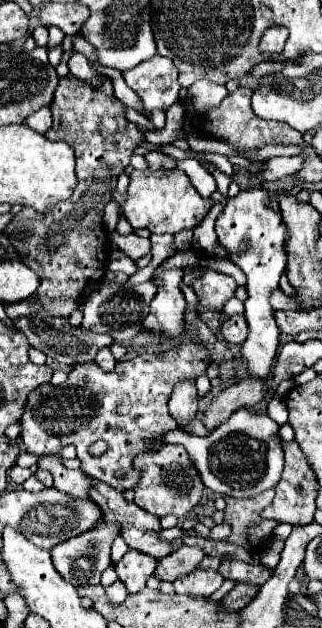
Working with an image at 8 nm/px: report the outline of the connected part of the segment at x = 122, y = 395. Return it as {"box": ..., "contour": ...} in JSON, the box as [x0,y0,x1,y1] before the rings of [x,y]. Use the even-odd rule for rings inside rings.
{"box":[21,336,209,490],"contour":[[[187,336],[185,342],[181,344],[181,348],[173,348],[165,358],[145,352],[145,354],[135,356],[133,360],[119,362],[113,372],[103,372],[97,366],[97,362],[79,364],[69,372],[69,380],[63,382],[61,386],[53,386],[53,384],[37,386],[33,390],[33,394],[27,398],[27,404],[25,404],[25,410],[21,416],[23,446],[29,454],[43,456],[43,454],[57,454],[65,446],[73,444],[77,448],[77,458],[81,460],[81,468],[87,474],[91,474],[91,478],[101,480],[117,490],[129,490],[139,480],[139,472],[133,470],[133,466],[131,466],[133,456],[137,456],[143,450],[151,450],[149,446],[143,444],[143,440],[157,438],[163,432],[177,428],[177,422],[171,418],[171,414],[167,410],[167,400],[169,400],[169,394],[171,394],[175,382],[179,382],[181,378],[195,380],[207,368],[207,362],[209,362],[207,350],[201,344],[197,344],[191,336]],[[97,440],[107,442],[107,452],[101,456],[89,454],[89,446]],[[117,472],[125,472],[125,476],[119,478]]]}

